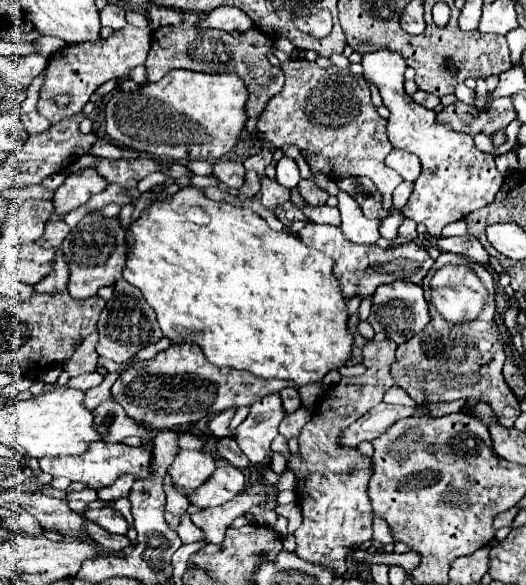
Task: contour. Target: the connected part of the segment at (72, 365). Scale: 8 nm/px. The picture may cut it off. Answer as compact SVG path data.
M90 334L88 338L84 338L84 342L76 348L72 358L64 364L64 372L68 372L70 376L94 372L96 360L98 360L98 354L96 354L96 342L98 340L98 334Z

